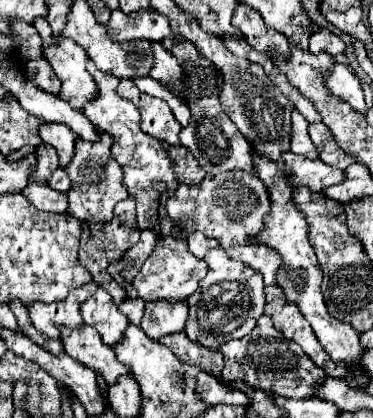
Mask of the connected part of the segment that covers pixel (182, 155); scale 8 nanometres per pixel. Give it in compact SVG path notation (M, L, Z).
M163 145L171 159L173 159L173 171L177 175L179 183L185 185L199 185L205 177L205 171L197 165L197 159L189 153L189 149L185 147L177 147L177 149L169 149L169 145Z

